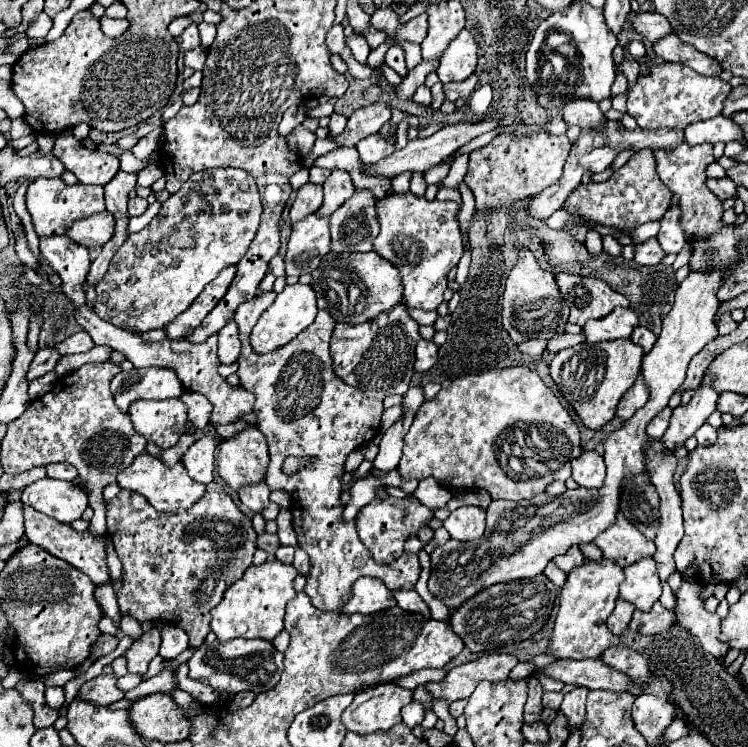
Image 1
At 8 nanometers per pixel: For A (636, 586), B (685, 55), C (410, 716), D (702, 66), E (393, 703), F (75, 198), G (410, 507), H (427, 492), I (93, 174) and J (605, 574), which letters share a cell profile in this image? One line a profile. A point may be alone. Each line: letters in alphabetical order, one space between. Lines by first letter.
A
B D
C
E
F
G
H
I
J

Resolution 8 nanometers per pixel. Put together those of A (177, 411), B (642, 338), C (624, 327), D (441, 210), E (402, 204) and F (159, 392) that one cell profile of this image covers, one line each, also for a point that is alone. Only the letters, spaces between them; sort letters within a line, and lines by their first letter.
A
B
C
D E
F

